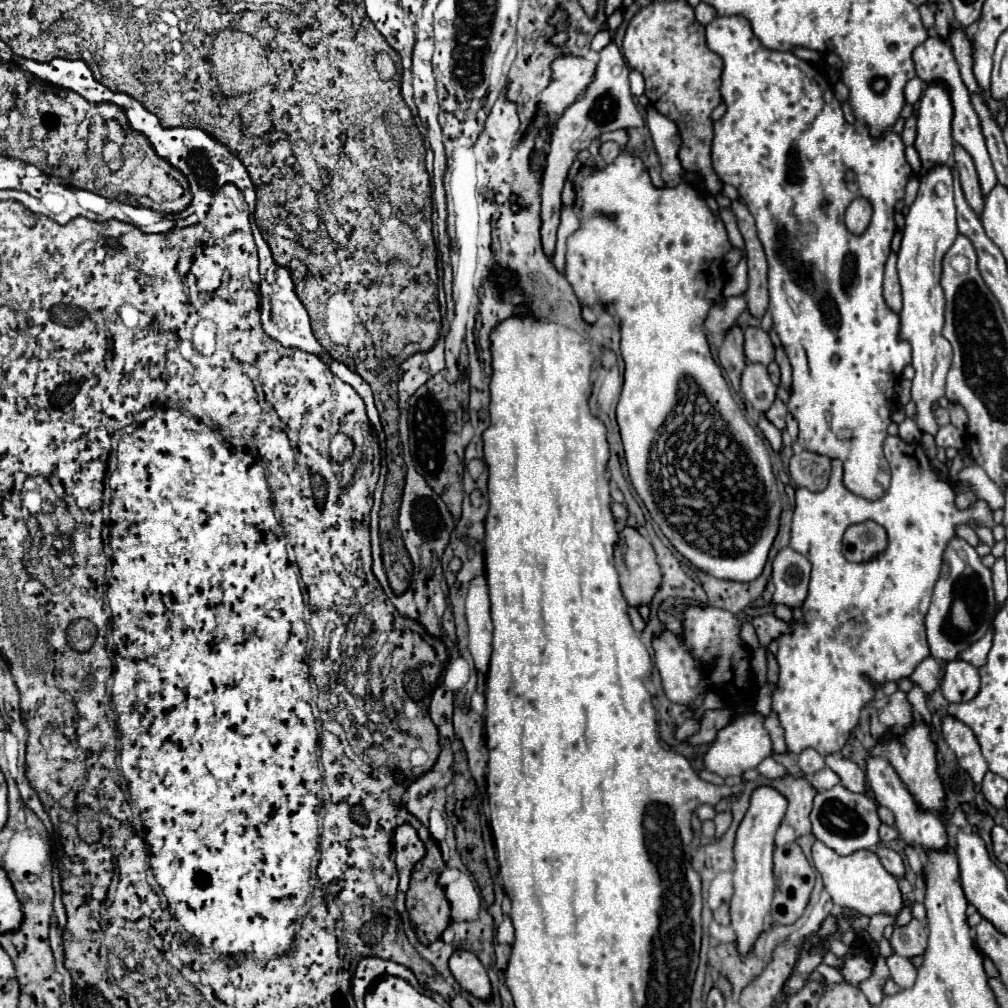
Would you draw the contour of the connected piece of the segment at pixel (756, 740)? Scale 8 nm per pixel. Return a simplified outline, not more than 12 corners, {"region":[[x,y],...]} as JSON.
{"region":[[757,712],[737,716],[717,734],[705,768],[721,778],[771,756]]}

